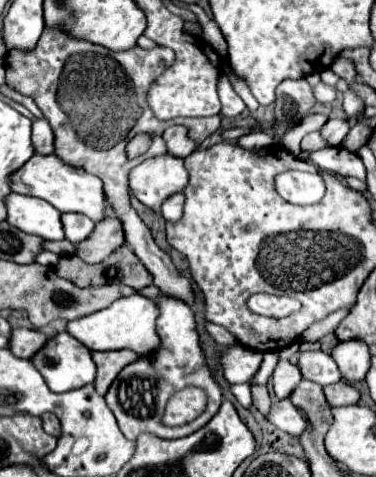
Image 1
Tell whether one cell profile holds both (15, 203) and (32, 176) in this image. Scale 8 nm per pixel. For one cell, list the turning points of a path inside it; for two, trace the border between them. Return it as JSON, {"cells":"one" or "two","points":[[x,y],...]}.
{"cells":"two","points":[[11,192],[43,199],[50,203],[52,207],[58,209],[61,214]]}

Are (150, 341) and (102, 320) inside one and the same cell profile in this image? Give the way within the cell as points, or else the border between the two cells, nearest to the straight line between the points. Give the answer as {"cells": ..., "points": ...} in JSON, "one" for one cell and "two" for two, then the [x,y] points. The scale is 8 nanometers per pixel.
{"cells":"one","points":[[125,335]]}

